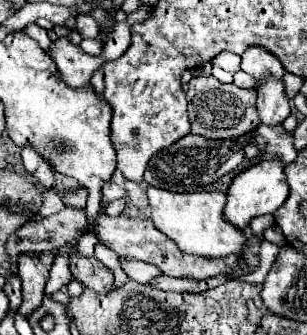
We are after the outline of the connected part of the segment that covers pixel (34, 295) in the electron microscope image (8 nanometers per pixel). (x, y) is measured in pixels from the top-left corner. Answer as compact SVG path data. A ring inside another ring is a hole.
M44 251L38 255L26 255L26 253L18 255L18 277L22 281L22 305L18 307L18 313L22 317L28 319L30 313L42 305L48 271L56 255L58 251Z

